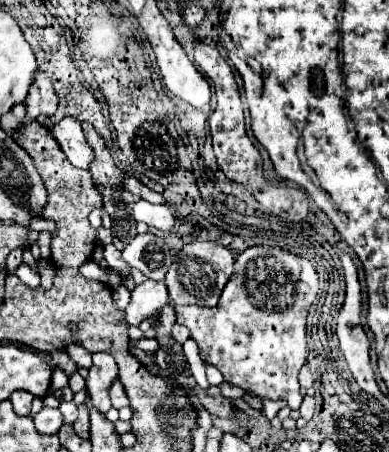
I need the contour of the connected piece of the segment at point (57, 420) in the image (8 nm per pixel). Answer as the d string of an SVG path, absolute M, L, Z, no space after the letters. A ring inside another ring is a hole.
M42 407L42 411L34 415L34 425L36 425L38 433L52 435L52 433L58 433L58 429L64 425L64 419L62 419L60 409Z

